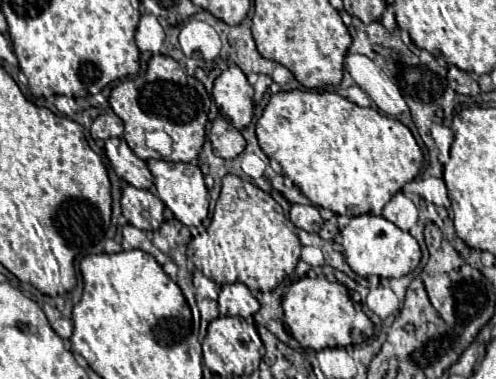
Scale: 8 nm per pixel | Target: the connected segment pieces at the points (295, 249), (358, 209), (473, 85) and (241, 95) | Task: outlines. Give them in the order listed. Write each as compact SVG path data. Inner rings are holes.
M233 174L223 178L211 226L198 229L199 235L193 236L187 244L187 258L219 286L243 282L253 294L255 291L271 292L299 262L301 242L297 234L289 230L283 208L269 192L263 192L255 184Z
M277 92L257 120L255 132L261 150L281 164L301 194L335 214L379 216L391 196L417 178L423 166L423 152L405 124L375 108L361 108L337 92Z
M457 66L448 68L447 80L454 84L455 92L459 92L459 94L467 94L467 96L479 94L479 84L467 72L459 70Z
M233 64L227 70L223 70L213 84L215 104L237 130L249 126L253 118L253 95L253 86L247 82L241 68Z

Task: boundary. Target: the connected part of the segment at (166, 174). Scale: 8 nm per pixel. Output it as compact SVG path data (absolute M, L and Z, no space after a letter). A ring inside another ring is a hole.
M149 160L149 170L153 170L153 178L157 196L163 204L173 212L173 216L185 226L199 226L207 218L209 210L209 194L203 182L203 174L197 164L187 162L169 162L169 160Z

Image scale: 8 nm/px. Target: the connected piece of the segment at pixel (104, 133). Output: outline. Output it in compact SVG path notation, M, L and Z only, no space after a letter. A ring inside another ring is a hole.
M105 112L99 114L93 124L91 124L91 136L97 140L107 140L107 138L115 138L115 136L123 136L123 122L113 114L113 112Z

